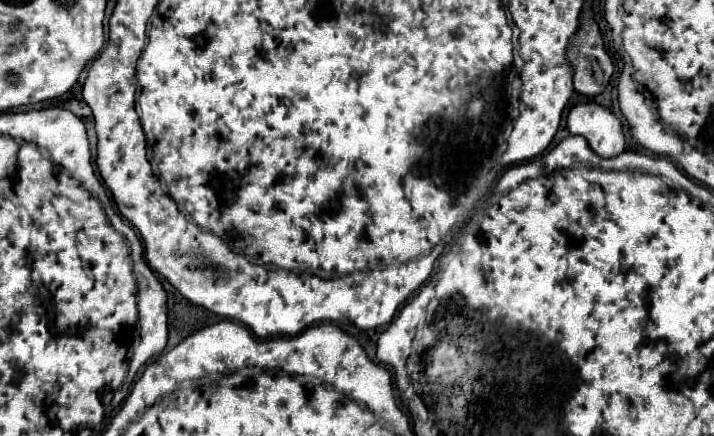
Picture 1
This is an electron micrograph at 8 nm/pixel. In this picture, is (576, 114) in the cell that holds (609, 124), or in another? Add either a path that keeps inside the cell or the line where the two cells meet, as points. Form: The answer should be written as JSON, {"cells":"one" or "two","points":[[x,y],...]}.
{"cells":"one","points":[[583,125]]}

